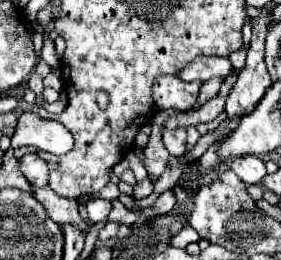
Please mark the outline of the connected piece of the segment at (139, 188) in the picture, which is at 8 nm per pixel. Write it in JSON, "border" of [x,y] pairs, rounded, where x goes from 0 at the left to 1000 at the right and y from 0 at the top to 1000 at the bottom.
{"border":[[[512,685],[512,692],[498,692],[498,700],[484,700],[477,708],[477,762],[520,762],[520,754],[534,754],[541,746],[541,723],[548,723],[548,708],[541,708],[541,692],[534,685]]]}

